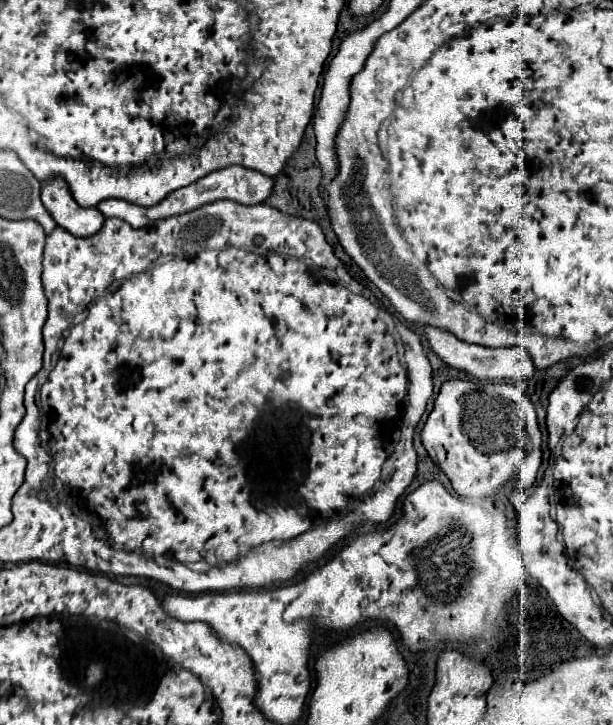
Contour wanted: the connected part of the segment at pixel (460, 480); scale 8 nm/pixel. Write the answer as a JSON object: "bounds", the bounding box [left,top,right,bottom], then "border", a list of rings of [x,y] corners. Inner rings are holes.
{"bounds":[422,379,542,497],"border":[[[446,379],[434,401],[434,409],[422,427],[422,445],[432,461],[448,475],[452,487],[462,497],[492,497],[504,483],[520,481],[530,487],[540,467],[542,435],[530,397],[514,383],[478,383],[472,379]]]}

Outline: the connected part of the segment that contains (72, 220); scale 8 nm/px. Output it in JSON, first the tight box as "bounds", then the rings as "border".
{"bounds":[40,177,104,237],"border":[[[52,177],[52,179],[44,181],[40,185],[40,195],[42,195],[44,207],[50,211],[54,221],[60,227],[64,227],[66,231],[70,231],[72,235],[88,237],[88,235],[100,231],[100,227],[104,223],[104,215],[96,207],[92,207],[92,209],[80,207],[72,199],[64,179]]]}

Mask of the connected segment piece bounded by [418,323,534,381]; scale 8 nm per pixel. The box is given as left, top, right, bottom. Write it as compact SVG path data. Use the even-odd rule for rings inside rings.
M420 323L418 329L426 335L430 349L450 367L456 367L460 371L466 371L468 375L484 381L484 379L530 379L534 375L534 363L532 357L528 355L528 351L524 351L524 347L480 347L474 343L464 343L462 339L456 339L456 335L440 329L440 327L432 327L426 323Z

